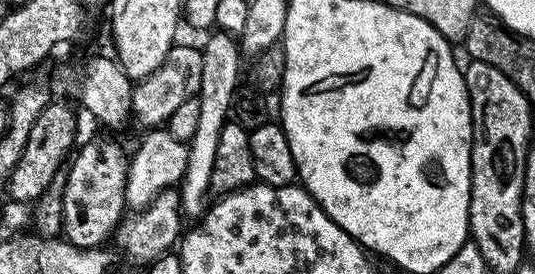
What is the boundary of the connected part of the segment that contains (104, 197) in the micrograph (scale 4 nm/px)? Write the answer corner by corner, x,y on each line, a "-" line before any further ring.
91,138
83,147
81,146
78,147
79,155
77,150
70,159
61,182
63,188
61,234
77,248
93,250
102,247
106,243
103,241
106,238
108,241
120,222
124,221
123,210
128,207
125,200
125,184
129,154
111,138

